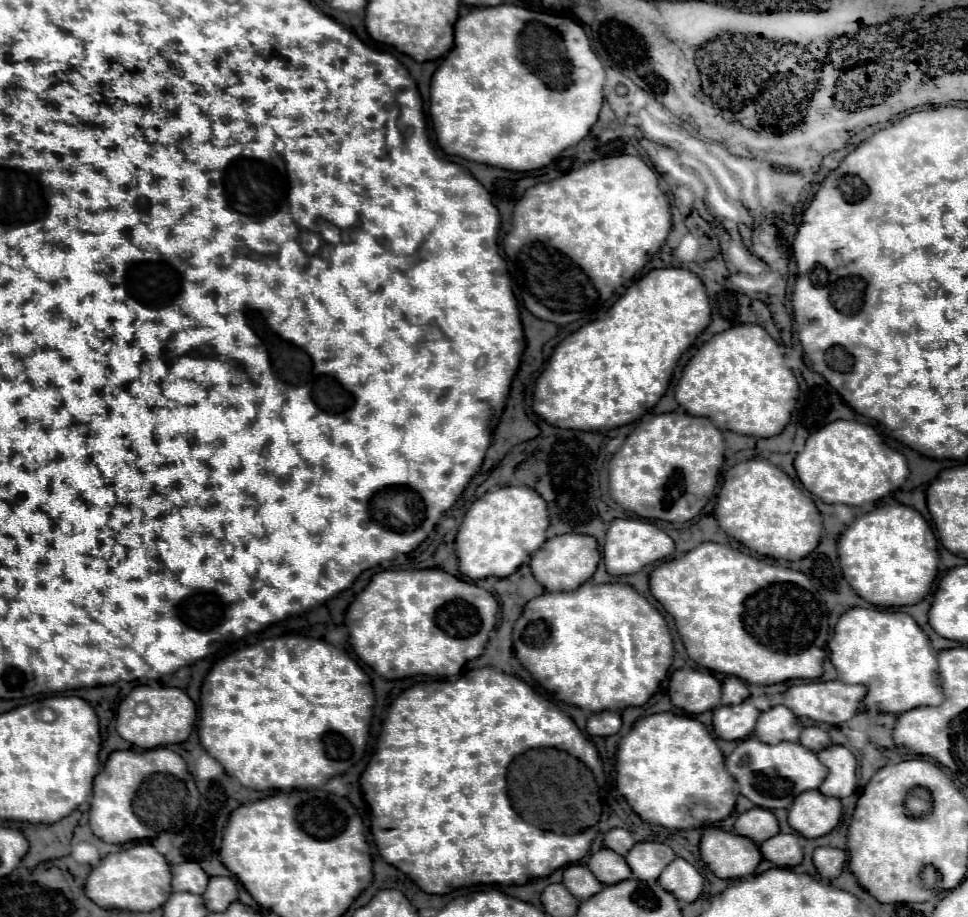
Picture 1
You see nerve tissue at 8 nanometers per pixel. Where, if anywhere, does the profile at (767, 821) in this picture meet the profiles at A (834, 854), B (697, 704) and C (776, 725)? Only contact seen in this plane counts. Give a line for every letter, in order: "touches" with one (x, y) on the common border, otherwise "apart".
A: apart
B: apart
C: apart

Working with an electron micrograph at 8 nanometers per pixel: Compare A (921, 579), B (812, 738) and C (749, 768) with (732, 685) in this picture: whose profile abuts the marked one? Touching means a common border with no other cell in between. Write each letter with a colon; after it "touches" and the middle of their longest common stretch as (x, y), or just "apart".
A: apart
B: apart
C: apart

